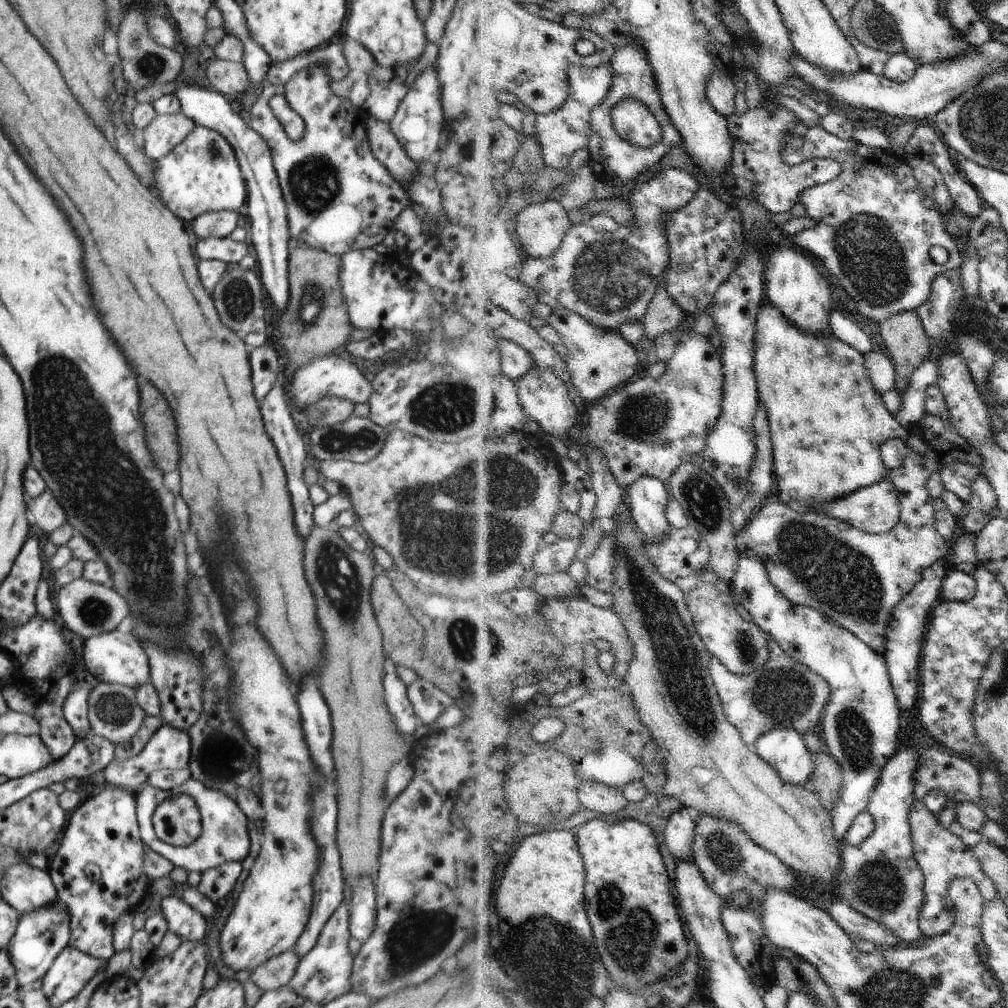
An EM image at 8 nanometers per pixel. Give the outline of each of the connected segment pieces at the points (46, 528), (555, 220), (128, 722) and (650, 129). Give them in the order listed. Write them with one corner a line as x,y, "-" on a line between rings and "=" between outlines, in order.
42,492
38,498
28,500
26,516
28,522
34,526
33,531
42,538
66,523
64,510
58,506
58,500
48,492
=
548,200
530,206
509,222
529,258
553,258
575,226
562,202
=
100,682
89,693
87,704
91,731
110,740
115,746
130,741
139,732
146,716
136,701
135,690
115,683
=
638,98
621,101
613,110
613,118
618,135
636,147
651,148
663,140
661,123
648,104

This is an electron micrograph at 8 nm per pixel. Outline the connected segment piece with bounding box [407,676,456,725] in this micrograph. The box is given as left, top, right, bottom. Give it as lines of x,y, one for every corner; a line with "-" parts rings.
420,676
416,683
407,686
407,698
416,717
424,725
436,724
443,711
456,704
456,698
450,698
432,682

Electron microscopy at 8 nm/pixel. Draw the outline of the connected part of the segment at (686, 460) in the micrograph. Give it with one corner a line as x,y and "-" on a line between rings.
696,330
681,336
677,350
663,377
657,380
639,377
594,405
587,417
587,444
605,455
613,476
626,491
646,475
669,484
683,465
692,463
696,454
703,455
712,432
723,417
725,369
722,352
710,336
706,338

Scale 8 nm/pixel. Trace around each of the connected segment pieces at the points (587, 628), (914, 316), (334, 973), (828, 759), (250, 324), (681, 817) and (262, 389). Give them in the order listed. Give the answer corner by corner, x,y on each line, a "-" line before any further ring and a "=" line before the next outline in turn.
581,595
571,596
563,599
551,599
546,601
541,608
544,612
546,622
551,628
551,632
566,646
583,643
586,646
591,641
605,639
609,641
611,652
617,660
614,672
624,679
631,672
633,661
636,659
635,643
630,637
625,622
622,621
620,614
613,608
599,608
594,606
590,600
=
916,309
882,322
881,333
897,367
897,388
904,394
913,375
934,353
933,341
=
346,898
323,925
316,945
299,958
294,977
287,983
293,992
320,1006
352,991
350,975
354,955
350,954
347,944
352,937
349,932
349,908
=
824,748
820,750
820,754
816,754
815,761
817,767
808,788
820,794
824,806
833,814
842,799
844,768
841,761
835,758
830,750
=
229,266
227,272
222,274
222,280
214,288
214,304
216,310
222,318
222,322
240,334
254,334
254,332
264,333
266,330
266,320
264,320
263,285
257,268
253,270
242,270
236,266
=
683,804
672,818
665,837
669,850
676,861
697,862
695,845
697,842
697,829
702,818
702,813
697,809
688,809
=
264,345
252,350
252,382
254,396
262,400
272,384
283,377
283,368
279,364
277,352
270,346

